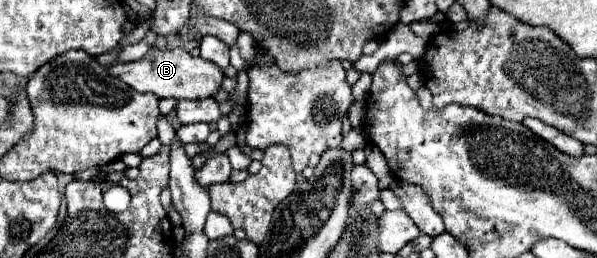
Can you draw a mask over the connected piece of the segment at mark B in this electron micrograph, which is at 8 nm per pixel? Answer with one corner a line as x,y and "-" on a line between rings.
182,48
154,50
138,62
124,62
112,66
110,74
122,78
136,92
152,92
158,98
174,98
174,100
212,98
222,88
224,80
224,72
216,64
202,58
192,58

